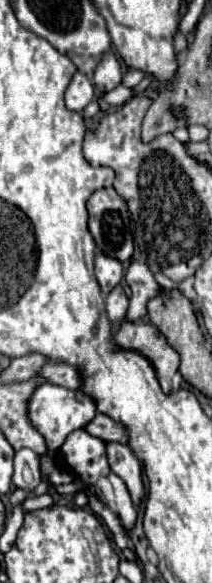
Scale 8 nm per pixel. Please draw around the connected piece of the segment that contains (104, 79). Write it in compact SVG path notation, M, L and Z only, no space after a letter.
M112 52L104 54L96 72L94 72L94 84L100 92L110 92L114 90L122 80L122 70L120 64L116 60L116 56Z

